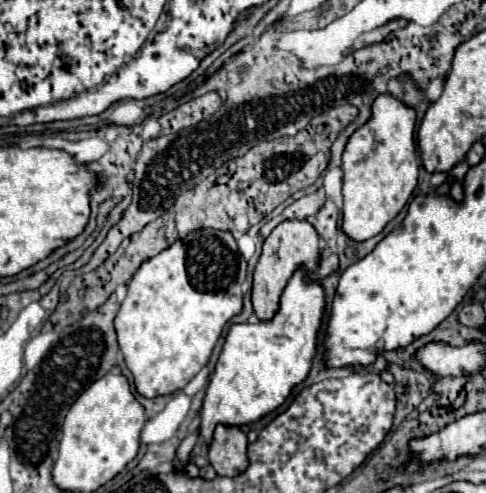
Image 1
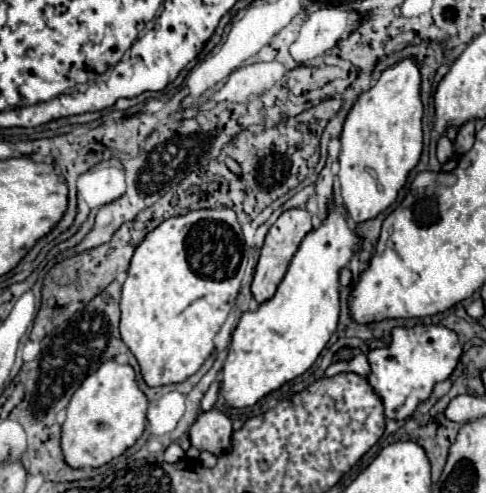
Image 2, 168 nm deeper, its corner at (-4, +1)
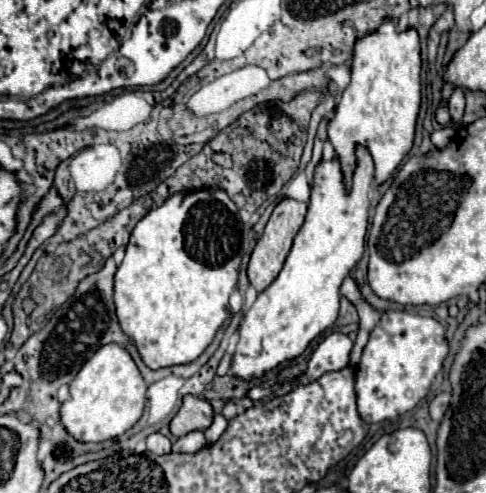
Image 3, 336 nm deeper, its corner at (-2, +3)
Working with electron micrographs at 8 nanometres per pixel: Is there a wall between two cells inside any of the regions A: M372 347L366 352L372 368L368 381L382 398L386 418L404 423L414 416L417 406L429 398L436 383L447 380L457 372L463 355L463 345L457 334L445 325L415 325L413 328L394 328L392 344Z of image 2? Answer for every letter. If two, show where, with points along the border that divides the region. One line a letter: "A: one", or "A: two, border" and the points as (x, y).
A: one

